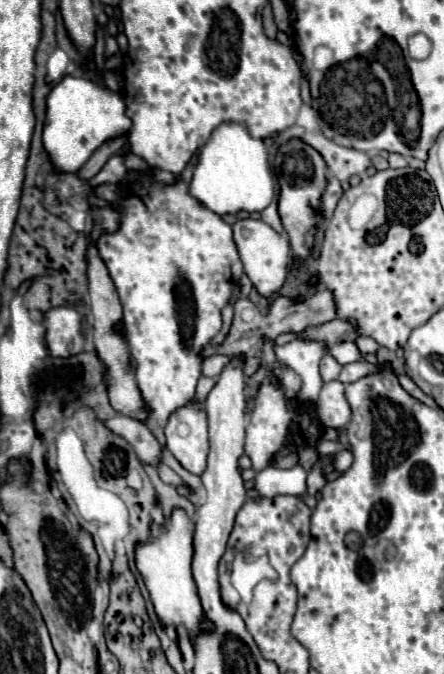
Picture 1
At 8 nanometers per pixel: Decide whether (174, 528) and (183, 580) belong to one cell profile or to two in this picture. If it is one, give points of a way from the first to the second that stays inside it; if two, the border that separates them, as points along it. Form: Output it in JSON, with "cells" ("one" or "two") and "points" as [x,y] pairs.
{"cells":"one","points":[[174,554]]}

